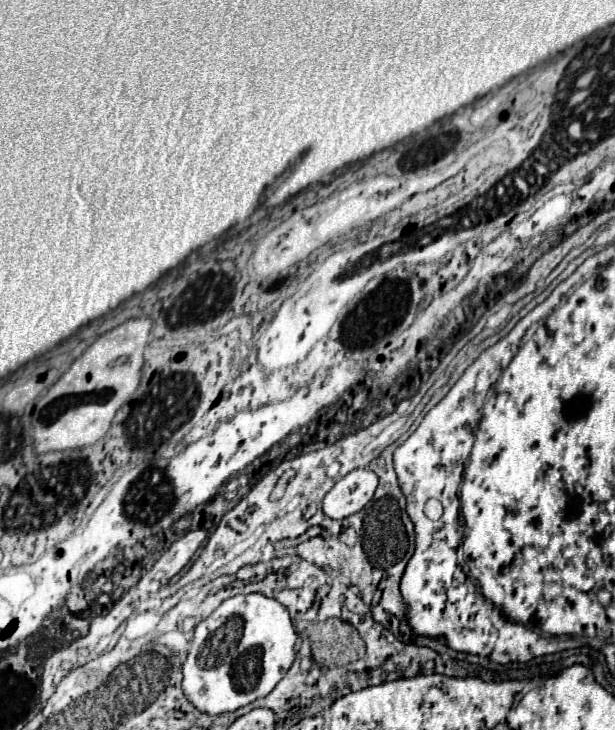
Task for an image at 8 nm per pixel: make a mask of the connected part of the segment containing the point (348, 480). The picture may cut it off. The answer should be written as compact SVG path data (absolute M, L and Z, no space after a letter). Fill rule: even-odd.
M354 469L342 477L322 501L322 511L330 519L344 519L358 513L374 497L378 477L372 469Z

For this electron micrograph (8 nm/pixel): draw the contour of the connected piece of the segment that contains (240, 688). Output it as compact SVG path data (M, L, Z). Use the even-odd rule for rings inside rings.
M262 593L230 597L196 627L182 669L182 689L202 713L236 711L266 697L280 683L296 659L298 641L288 609L276 599Z

